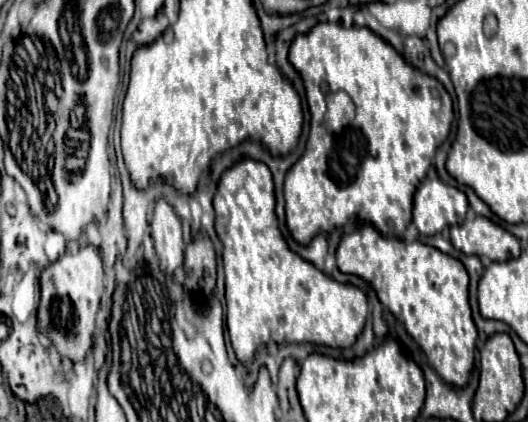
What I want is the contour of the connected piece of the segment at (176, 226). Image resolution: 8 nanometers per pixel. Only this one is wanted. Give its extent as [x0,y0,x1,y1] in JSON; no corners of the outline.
[152,201,184,275]

